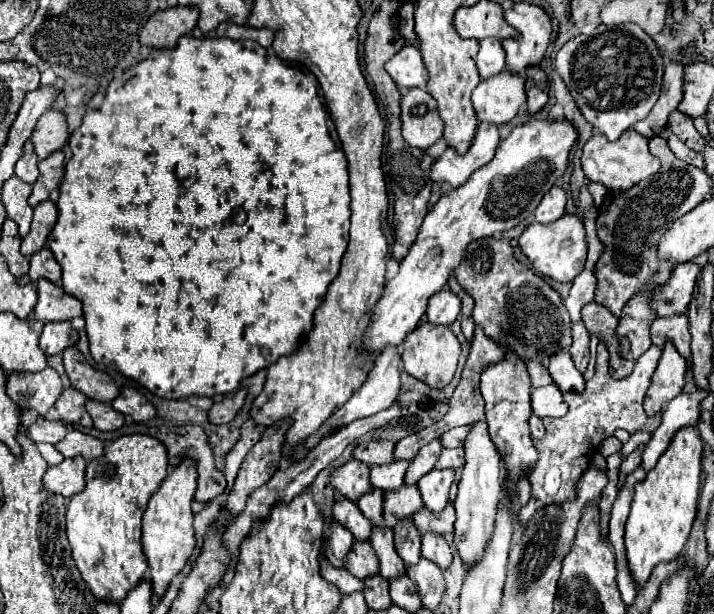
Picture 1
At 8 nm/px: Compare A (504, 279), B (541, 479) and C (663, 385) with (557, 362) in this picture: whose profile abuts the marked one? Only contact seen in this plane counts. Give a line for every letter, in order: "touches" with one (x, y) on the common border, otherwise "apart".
A: touches (554, 355)
B: touches (575, 393)
C: apart

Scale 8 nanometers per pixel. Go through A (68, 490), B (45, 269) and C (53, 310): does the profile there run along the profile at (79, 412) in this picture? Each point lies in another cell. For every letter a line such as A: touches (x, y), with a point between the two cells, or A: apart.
A: apart
B: apart
C: apart

